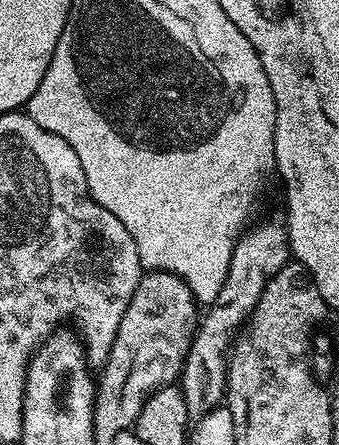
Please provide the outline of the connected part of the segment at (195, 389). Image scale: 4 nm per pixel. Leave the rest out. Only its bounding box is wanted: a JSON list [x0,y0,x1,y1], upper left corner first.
[180,222,288,420]

